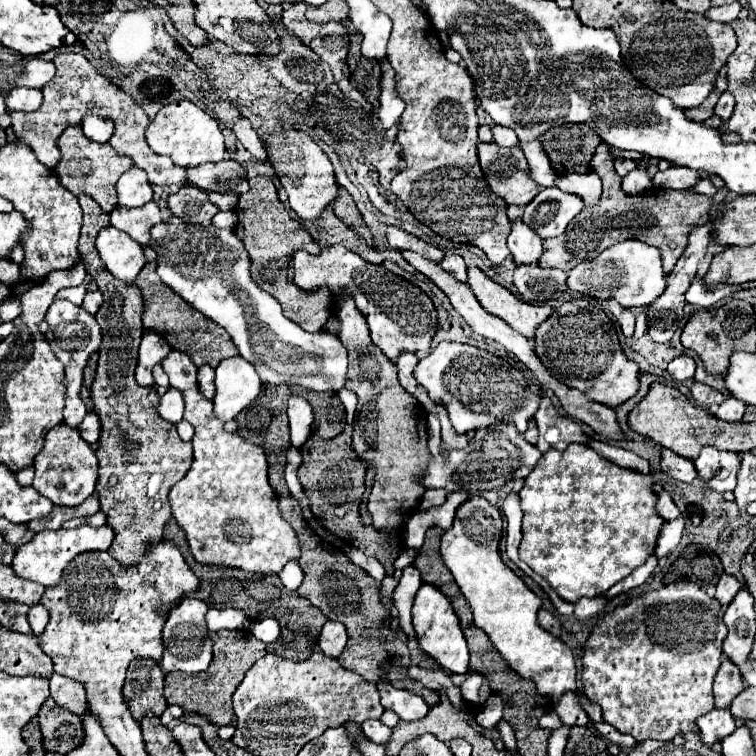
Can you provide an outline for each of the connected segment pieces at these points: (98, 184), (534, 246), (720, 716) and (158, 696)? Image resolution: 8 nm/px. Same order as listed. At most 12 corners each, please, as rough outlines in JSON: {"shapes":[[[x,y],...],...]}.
{"shapes":[[[79,125],[57,143],[55,173],[73,195],[117,207],[115,183],[133,165]],[[523,221],[507,245],[517,265],[537,263],[543,241]],[[729,709],[697,719],[701,741],[721,743],[737,729]],[[153,659],[129,665],[123,697],[137,721],[165,711],[165,673]]]}

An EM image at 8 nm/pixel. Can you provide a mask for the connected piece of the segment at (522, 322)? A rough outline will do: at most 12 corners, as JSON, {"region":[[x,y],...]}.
{"region":[[477,267],[467,283],[487,313],[527,339],[553,307],[523,303]]}

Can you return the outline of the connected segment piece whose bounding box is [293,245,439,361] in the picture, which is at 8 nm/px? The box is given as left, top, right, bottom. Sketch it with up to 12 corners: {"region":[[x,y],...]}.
{"region":[[343,245],[293,255],[293,283],[349,291],[391,361],[439,329],[425,291]]}

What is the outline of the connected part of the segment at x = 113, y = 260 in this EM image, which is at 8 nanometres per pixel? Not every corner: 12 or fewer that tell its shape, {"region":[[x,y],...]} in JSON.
{"region":[[115,227],[97,235],[109,273],[133,281],[147,263],[143,247]]}

